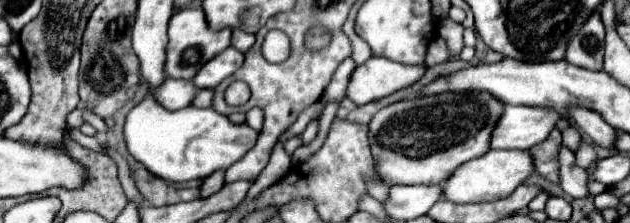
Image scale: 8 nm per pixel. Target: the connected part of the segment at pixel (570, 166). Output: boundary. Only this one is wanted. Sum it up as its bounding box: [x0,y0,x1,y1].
[559,146,587,198]

